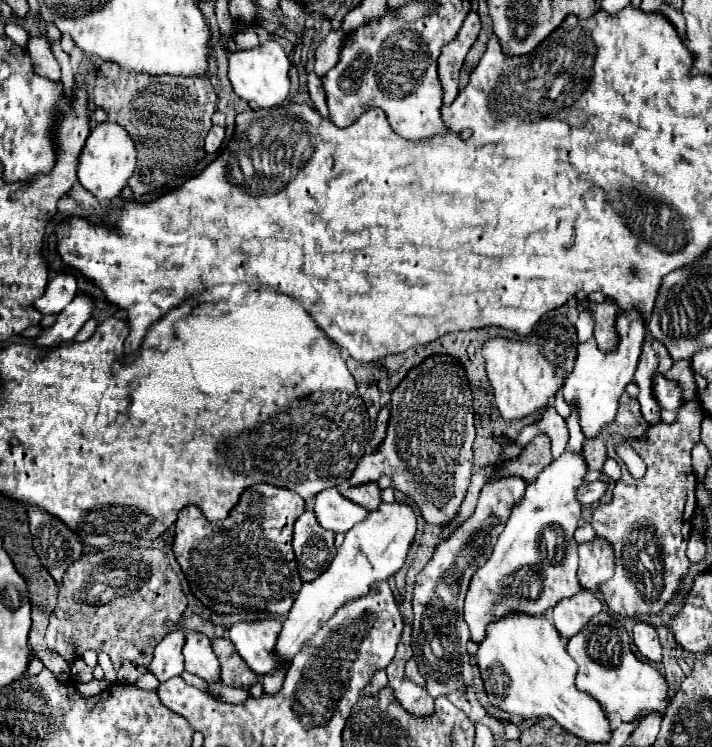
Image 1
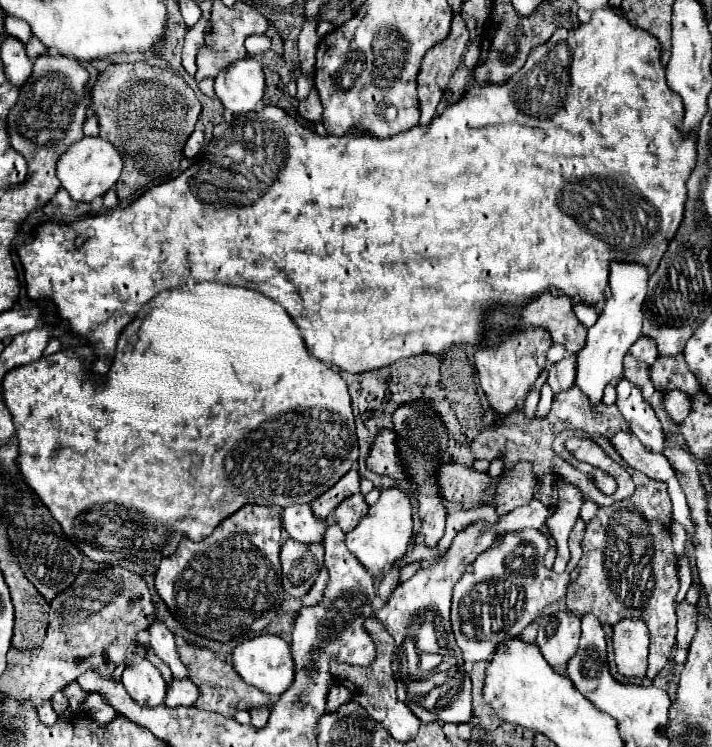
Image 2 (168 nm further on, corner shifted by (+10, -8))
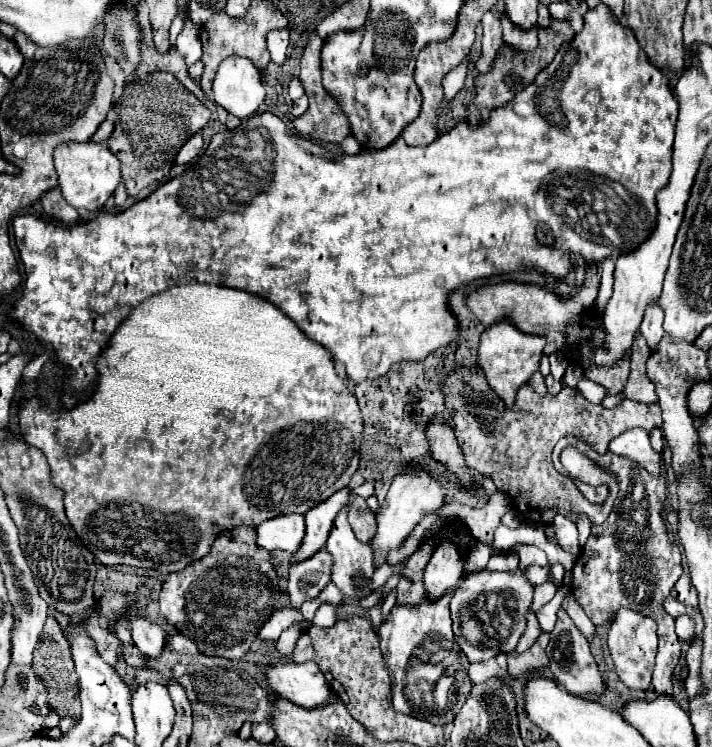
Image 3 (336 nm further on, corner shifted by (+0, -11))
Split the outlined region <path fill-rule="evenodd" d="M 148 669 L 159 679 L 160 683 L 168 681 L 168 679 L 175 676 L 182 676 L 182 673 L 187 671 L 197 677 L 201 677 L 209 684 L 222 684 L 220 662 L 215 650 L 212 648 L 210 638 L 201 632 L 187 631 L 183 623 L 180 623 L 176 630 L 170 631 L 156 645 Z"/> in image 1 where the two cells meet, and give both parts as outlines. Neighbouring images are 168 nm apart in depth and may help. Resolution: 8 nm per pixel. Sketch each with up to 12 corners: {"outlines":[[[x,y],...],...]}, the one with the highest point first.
{"outlines":[[[186,626],[156,645],[148,666],[160,683],[184,673]],[[188,630],[184,671],[222,684],[220,662],[207,635]]]}

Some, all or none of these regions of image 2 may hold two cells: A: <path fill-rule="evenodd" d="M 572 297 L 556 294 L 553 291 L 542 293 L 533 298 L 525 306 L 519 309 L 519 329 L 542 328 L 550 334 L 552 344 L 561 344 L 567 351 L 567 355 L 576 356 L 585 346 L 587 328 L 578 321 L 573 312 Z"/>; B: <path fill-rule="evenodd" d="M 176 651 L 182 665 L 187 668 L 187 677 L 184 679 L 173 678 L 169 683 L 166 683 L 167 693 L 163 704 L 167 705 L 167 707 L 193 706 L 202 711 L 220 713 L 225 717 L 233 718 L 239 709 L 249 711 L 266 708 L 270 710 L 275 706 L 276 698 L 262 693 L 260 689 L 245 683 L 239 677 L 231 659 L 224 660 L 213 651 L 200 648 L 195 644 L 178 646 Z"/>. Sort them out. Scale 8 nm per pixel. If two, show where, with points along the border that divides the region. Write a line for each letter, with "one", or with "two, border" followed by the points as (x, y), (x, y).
A: one
B: two, border (185, 678), (188, 678), (194, 684), (199, 693), (192, 705)

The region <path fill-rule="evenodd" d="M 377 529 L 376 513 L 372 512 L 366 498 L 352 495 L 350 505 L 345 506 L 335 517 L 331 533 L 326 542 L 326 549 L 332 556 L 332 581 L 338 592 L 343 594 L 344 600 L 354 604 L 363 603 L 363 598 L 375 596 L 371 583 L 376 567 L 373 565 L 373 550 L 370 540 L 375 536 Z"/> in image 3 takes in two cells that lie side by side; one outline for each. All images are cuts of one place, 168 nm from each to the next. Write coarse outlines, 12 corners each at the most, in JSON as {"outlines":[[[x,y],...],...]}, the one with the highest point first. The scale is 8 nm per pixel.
{"outlines":[[[352,495],[348,521],[358,540],[376,534],[376,513]],[[350,505],[335,517],[326,549],[332,581],[354,604],[375,596],[370,543],[348,521]]]}

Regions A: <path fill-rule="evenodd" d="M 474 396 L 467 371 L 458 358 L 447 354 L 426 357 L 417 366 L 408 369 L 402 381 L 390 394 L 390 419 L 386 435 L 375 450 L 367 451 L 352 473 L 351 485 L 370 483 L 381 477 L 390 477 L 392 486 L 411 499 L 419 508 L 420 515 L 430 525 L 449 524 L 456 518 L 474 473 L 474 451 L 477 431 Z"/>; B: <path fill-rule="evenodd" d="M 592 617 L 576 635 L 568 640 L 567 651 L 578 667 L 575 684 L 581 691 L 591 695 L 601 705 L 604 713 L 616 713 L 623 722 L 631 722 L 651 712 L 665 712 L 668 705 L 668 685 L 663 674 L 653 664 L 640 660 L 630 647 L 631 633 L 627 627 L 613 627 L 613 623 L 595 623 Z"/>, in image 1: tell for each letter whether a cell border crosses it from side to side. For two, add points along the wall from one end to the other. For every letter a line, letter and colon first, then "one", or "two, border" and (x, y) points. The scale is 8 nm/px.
A: one
B: one

